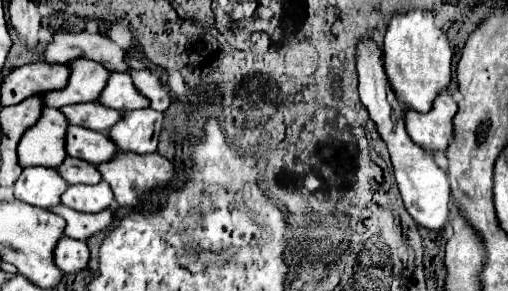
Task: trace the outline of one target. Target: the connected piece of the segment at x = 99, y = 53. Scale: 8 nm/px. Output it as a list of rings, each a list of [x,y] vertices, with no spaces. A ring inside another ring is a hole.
[[[59,32],[53,42],[45,50],[47,62],[73,62],[79,58],[87,58],[103,64],[109,72],[129,72],[129,64],[125,62],[125,52],[113,40],[103,34],[91,32]]]

